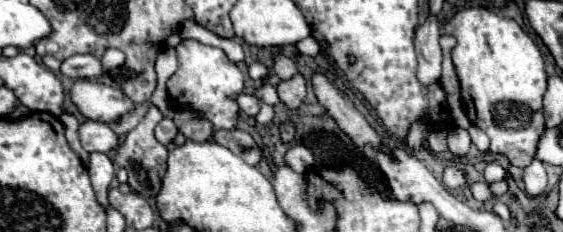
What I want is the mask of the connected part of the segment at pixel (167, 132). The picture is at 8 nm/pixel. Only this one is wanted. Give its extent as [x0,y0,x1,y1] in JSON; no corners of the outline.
[155,118,177,144]

